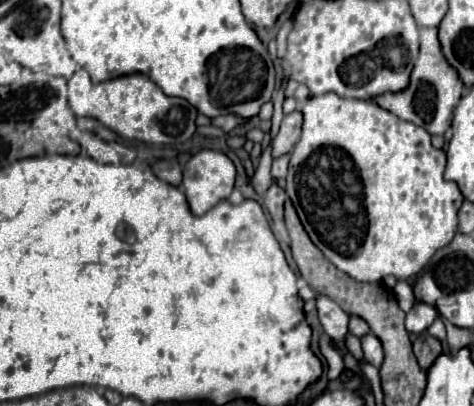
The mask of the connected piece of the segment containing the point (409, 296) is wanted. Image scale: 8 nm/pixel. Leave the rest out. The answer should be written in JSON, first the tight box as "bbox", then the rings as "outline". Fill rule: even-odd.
{"bbox":[393,281,415,311],"outline":[[[397,281],[397,285],[393,287],[393,293],[395,293],[395,299],[403,311],[409,311],[415,305],[413,287],[407,281]]]}

